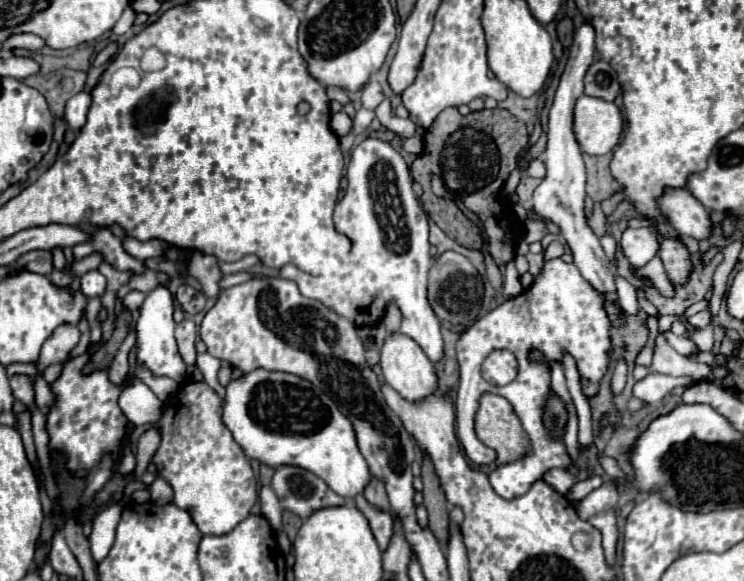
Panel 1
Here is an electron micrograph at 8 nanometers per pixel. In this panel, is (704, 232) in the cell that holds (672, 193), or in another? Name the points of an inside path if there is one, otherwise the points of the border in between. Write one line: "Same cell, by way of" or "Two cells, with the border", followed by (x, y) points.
Same cell, by way of (693, 221)

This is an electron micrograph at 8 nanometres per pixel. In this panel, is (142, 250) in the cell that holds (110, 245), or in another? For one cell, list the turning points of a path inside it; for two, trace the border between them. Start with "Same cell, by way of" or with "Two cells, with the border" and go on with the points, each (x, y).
Two cells, with the border (123, 244), (123, 248), (127, 251), (128, 254), (130, 254), (130, 256), (133, 256), (134, 258), (138, 258), (139, 260), (144, 261)

